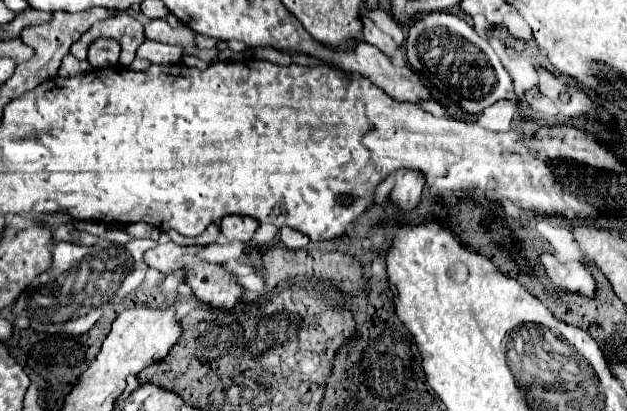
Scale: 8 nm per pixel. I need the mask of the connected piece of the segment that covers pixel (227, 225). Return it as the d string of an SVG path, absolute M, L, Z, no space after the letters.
M228 215L220 221L220 231L232 241L248 243L256 229L258 229L258 221L246 215Z

